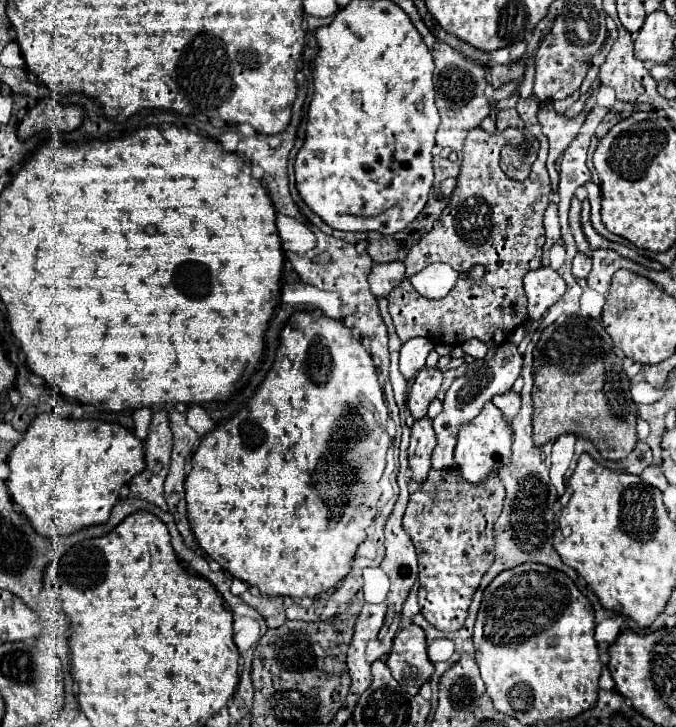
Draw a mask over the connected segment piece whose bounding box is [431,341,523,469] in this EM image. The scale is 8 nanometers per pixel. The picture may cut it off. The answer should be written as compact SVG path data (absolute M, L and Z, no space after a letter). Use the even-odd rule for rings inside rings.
M507 341L507 343L499 345L497 351L493 351L493 355L489 359L473 361L471 365L467 365L465 375L453 381L453 385L447 389L447 395L443 399L443 411L433 419L433 429L437 435L437 447L431 457L433 469L447 469L453 465L453 449L457 443L459 427L463 423L469 423L475 415L479 415L483 405L489 403L495 395L509 391L511 385L515 383L515 379L521 375L521 367L523 367L523 357L519 355L517 345Z

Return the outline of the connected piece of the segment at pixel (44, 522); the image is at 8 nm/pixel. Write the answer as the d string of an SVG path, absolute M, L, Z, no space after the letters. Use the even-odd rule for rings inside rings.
M41 413L31 421L23 439L11 449L7 463L9 477L5 485L13 501L21 507L21 513L27 515L41 535L69 535L87 525L105 523L119 499L119 489L145 467L143 441L123 425L97 419L61 419L49 413Z

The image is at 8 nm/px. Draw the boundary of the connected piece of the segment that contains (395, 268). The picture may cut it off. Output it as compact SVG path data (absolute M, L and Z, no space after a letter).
M395 261L395 263L385 263L385 265L375 265L369 273L369 285L373 295L377 297L387 297L391 289L395 289L405 275L405 265Z

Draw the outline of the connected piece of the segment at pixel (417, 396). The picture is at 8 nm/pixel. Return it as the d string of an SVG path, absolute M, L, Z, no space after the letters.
M433 367L419 369L407 395L407 405L415 419L421 419L427 415L427 407L437 397L439 389L441 389L441 371Z

